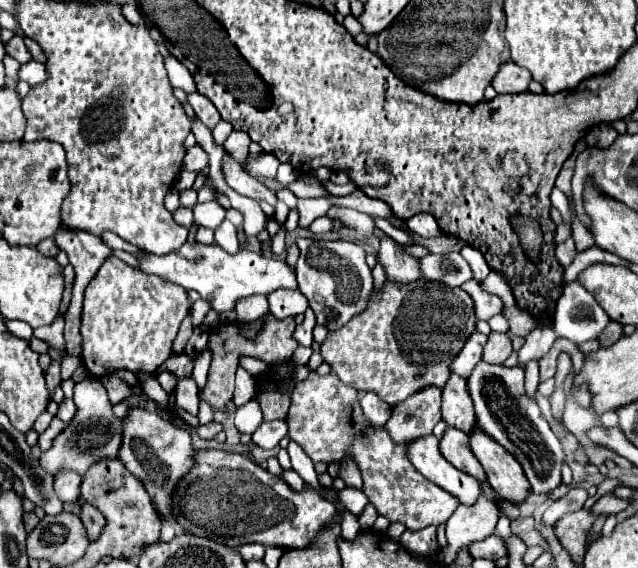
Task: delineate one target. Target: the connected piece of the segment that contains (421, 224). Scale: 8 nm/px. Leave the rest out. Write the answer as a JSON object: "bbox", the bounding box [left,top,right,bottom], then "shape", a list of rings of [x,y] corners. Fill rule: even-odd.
{"bbox":[407,214,441,238],"shape":[[[415,214],[415,216],[411,216],[407,220],[407,226],[415,234],[419,234],[423,238],[431,238],[431,236],[439,236],[441,234],[441,230],[439,230],[439,226],[437,226],[437,222],[435,222],[435,218],[431,214]]]}

